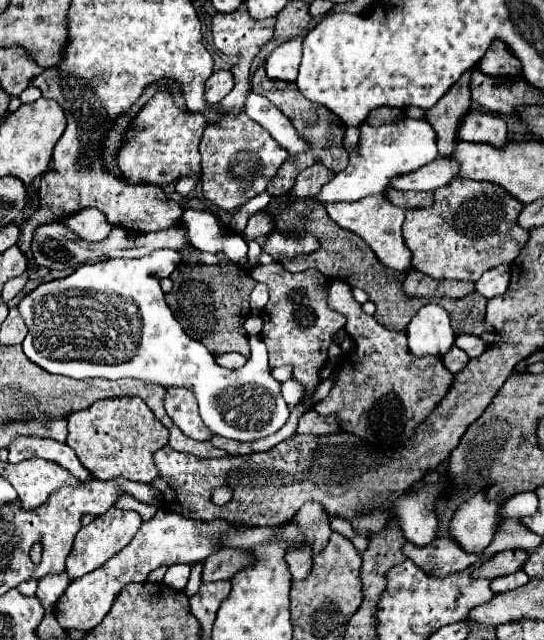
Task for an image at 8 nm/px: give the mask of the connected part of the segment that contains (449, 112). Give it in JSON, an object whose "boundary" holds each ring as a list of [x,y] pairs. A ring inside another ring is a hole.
{"boundary":[[[466,72],[446,94],[436,102],[434,108],[426,110],[424,120],[436,132],[436,144],[440,156],[450,156],[454,152],[454,144],[458,138],[458,126],[462,118],[468,114],[470,106],[470,80],[472,72]]]}

